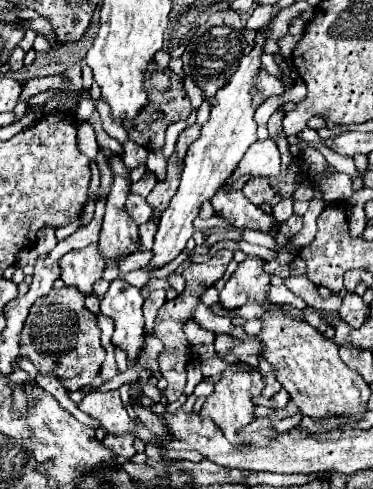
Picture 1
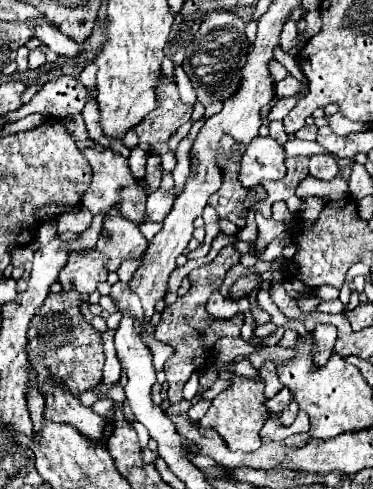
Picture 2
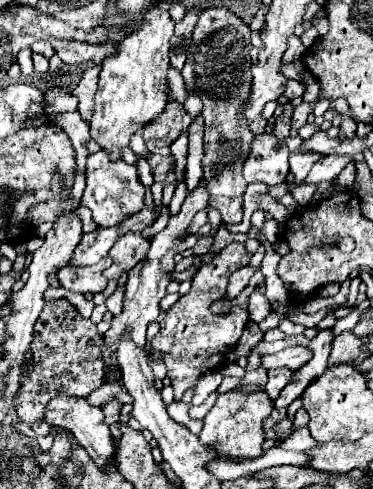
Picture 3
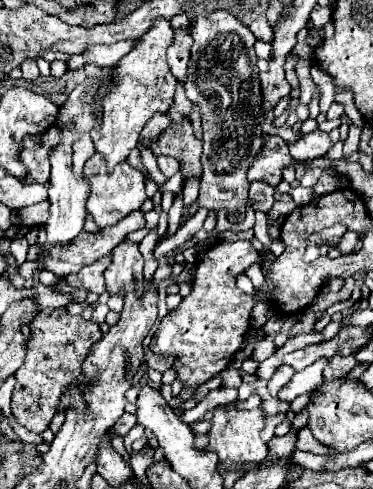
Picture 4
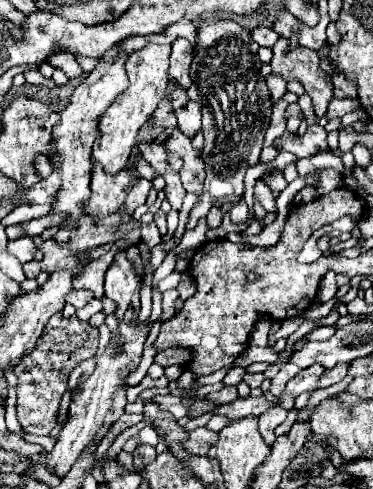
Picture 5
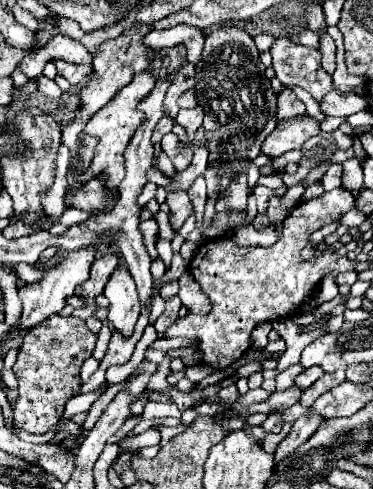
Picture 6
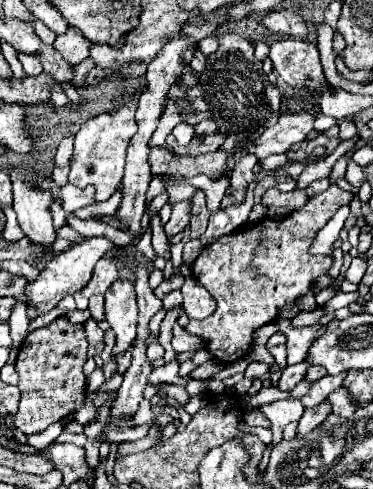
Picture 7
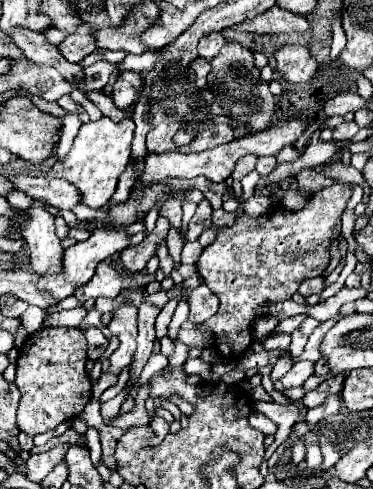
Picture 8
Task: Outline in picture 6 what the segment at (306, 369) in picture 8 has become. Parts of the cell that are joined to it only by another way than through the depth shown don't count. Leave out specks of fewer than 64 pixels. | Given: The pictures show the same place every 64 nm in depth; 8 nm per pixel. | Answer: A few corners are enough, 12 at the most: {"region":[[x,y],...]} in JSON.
{"region":[[300,364],[276,376],[276,392],[290,388],[304,368]]}

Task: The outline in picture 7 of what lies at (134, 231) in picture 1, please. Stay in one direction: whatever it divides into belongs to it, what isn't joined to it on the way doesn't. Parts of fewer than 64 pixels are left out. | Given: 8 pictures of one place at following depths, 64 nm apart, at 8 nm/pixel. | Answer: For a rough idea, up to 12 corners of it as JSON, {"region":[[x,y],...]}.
{"region":[[132,282],[104,294],[106,322],[116,332],[112,354],[136,338],[138,304]]}

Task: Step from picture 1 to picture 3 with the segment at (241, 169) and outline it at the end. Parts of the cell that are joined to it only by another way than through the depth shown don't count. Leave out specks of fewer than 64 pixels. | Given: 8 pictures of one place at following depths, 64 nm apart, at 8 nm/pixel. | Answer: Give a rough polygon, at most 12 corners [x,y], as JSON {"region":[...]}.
{"region":[[274,134],[252,140],[244,180],[280,184],[288,148]]}

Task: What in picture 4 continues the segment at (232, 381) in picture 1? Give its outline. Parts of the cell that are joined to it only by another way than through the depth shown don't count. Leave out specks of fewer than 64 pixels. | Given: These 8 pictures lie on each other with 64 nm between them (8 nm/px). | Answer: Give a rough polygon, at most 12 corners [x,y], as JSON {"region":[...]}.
{"region":[[264,408],[212,410],[208,450],[226,464],[260,462]]}

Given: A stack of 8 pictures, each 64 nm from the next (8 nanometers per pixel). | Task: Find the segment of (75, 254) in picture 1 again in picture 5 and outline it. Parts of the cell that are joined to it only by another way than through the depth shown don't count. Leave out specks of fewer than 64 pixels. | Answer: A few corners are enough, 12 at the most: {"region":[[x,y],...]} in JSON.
{"region":[[118,246],[86,264],[74,276],[76,290],[86,288],[94,298],[104,296],[104,274],[112,264]]}

